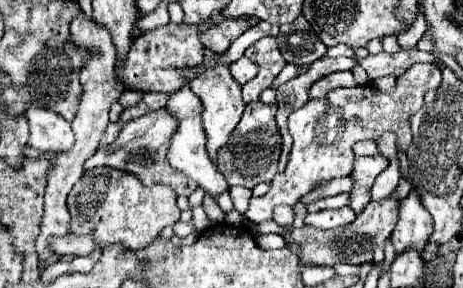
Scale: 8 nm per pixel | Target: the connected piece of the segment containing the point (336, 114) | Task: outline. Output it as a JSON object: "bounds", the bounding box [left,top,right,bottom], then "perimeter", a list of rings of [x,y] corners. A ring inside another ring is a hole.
{"bounds":[244,64,440,224],"perimeter":[[[414,64],[404,76],[398,78],[396,90],[394,92],[380,92],[372,86],[354,86],[354,88],[336,88],[332,92],[328,92],[328,96],[324,100],[310,100],[306,102],[300,110],[294,110],[288,116],[288,128],[290,134],[294,138],[294,146],[290,152],[290,160],[288,166],[282,174],[276,174],[270,182],[270,190],[268,194],[260,196],[260,198],[252,198],[250,200],[250,208],[244,212],[244,218],[248,218],[250,222],[258,224],[264,220],[272,220],[272,210],[278,204],[288,204],[294,206],[300,202],[300,198],[304,194],[308,194],[319,181],[330,181],[334,178],[344,178],[350,176],[352,172],[352,160],[354,160],[354,152],[352,146],[356,140],[378,140],[382,136],[384,130],[392,130],[398,136],[398,148],[400,150],[408,150],[410,140],[412,140],[412,128],[410,128],[410,116],[414,116],[424,102],[424,94],[430,88],[436,88],[440,84],[440,68],[434,64]]]}

